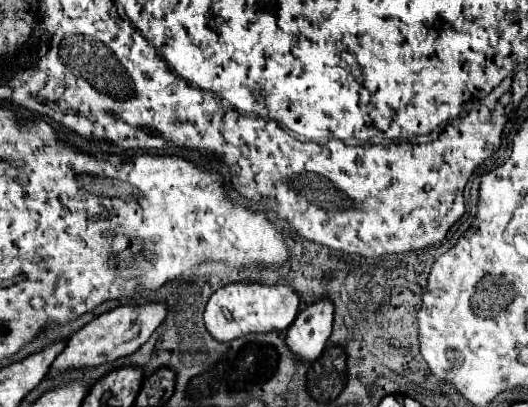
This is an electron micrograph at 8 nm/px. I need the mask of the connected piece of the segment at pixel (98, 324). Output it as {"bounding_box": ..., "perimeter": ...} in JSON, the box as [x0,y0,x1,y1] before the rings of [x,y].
{"bounding_box":[49,303,167,375],"perimeter":[[[165,303],[121,305],[121,307],[115,307],[115,309],[99,315],[97,319],[93,319],[91,323],[87,323],[85,327],[81,327],[69,339],[65,351],[53,361],[49,375],[61,373],[61,371],[71,369],[71,367],[93,367],[93,365],[101,365],[101,363],[115,361],[119,357],[127,357],[127,355],[135,353],[151,337],[151,333],[165,321],[165,315],[167,315]]]}

